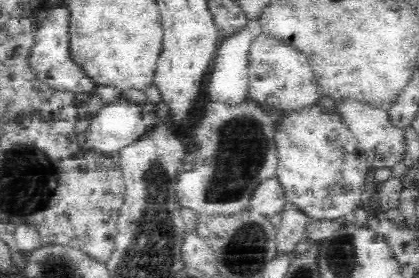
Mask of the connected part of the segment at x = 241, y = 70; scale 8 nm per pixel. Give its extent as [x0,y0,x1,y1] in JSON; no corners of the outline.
[204,18,260,104]

